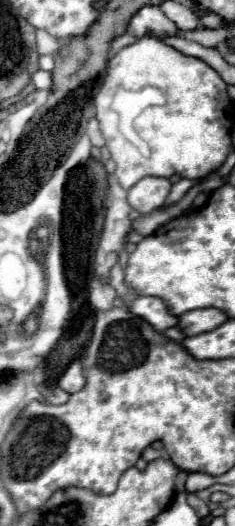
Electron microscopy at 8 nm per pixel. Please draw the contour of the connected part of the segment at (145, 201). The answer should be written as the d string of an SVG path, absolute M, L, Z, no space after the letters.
M142 177L134 187L128 189L128 203L140 215L152 213L154 209L162 207L172 183L164 177Z

